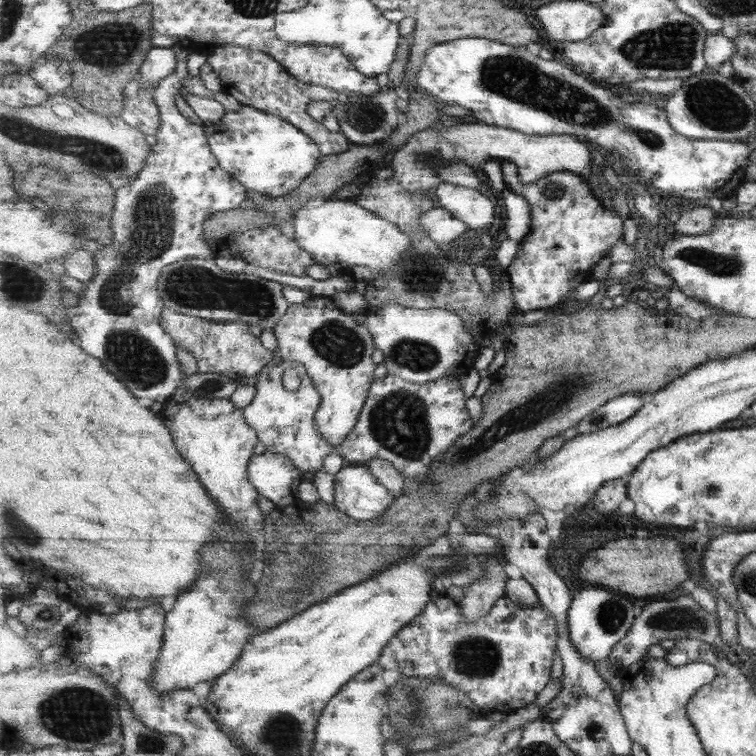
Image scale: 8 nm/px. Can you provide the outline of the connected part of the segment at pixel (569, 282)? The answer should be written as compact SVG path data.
M500 162L506 188L524 196L531 205L532 227L529 234L520 241L520 252L508 266L507 273L512 282L516 309L521 313L532 310L552 310L565 303L569 295L584 280L593 279L597 264L608 256L611 247L623 238L623 218L614 210L606 208L599 199L587 179L561 170L553 172L534 183L525 183L520 177L520 168L513 162Z

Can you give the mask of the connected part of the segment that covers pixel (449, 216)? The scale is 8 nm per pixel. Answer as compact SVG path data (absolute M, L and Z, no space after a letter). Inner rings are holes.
M437 207L421 214L420 223L423 224L428 236L444 247L447 247L453 240L457 240L469 228L466 222L455 218L452 212L443 207Z

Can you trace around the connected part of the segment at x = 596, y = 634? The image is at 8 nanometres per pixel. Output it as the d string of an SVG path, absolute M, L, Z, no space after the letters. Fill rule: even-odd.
M598 585L581 586L585 590L573 594L574 599L568 612L569 632L572 643L576 645L588 662L607 660L616 644L631 631L638 603L632 596L617 590L609 590Z

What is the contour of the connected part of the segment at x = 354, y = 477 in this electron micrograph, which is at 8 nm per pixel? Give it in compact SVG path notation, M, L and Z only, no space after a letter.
M347 464L336 474L334 505L351 518L366 522L379 519L395 499L365 464Z

